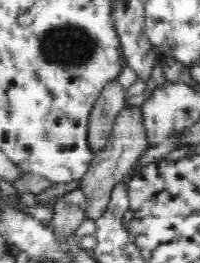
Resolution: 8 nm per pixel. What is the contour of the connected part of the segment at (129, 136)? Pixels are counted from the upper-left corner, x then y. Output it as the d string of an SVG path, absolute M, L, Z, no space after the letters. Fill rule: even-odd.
M125 107L119 114L119 117L117 117L111 139L108 139L103 149L94 152L94 158L91 160L87 173L80 179L80 187L86 196L84 220L97 221L106 213L110 202L110 194L114 189L113 185L117 181L127 178L127 174L131 173L133 165L135 165L148 147L148 138L146 137L139 108L128 109Z

